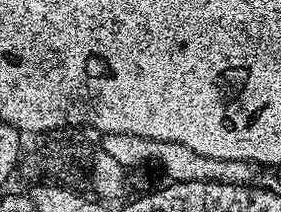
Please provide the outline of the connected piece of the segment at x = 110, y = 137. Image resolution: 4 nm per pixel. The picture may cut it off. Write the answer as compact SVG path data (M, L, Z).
M117 133L103 134L102 151L123 165L125 170L132 171L139 165L146 168L156 167L160 173L168 176L169 182L182 181L186 183L198 183L199 181L221 181L231 185L252 185L255 177L262 173L261 166L252 165L248 161L222 161L220 159L210 159L190 151L190 147L182 147L182 143L173 141L155 141L146 139L138 135L118 135Z

